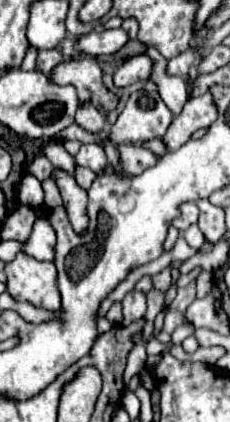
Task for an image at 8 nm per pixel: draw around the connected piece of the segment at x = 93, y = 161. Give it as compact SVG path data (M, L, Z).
M83 144L75 156L75 162L77 162L77 166L85 166L93 172L99 172L107 164L107 158L99 144Z

